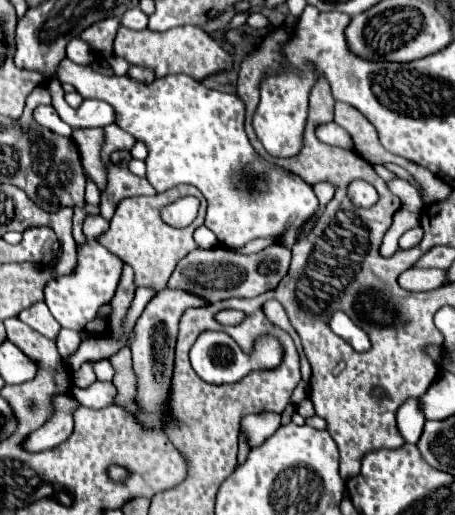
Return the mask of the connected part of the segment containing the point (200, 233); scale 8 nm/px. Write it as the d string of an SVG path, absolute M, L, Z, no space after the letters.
M200 226L200 228L194 232L194 240L196 240L198 248L204 248L204 250L216 248L216 246L212 244L212 232L210 232L206 226Z

